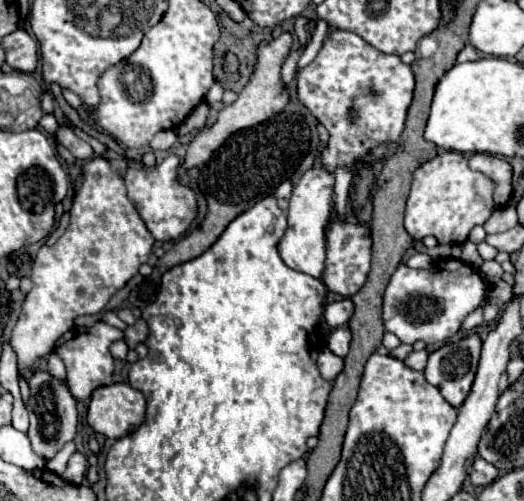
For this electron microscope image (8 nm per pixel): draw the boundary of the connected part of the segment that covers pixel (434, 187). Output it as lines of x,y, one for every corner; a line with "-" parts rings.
442,151
434,159
422,163
414,173
412,191
410,191
408,205
406,205
406,231
416,241
424,239
426,235
434,235
438,239
438,243
442,243
442,245
464,243
468,239
470,229
474,225
482,225
492,215
492,211
494,211
492,191
494,191
494,183
486,175
482,175
478,171
472,171
468,167
466,155
456,153
456,151

